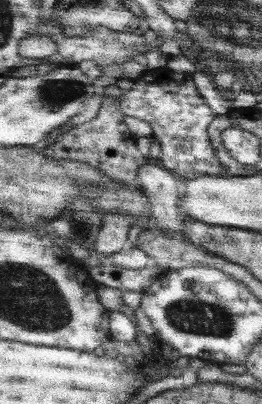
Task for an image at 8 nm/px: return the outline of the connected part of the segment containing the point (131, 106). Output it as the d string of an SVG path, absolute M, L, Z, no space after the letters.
M144 73L134 79L131 89L123 93L120 108L125 115L148 122L152 126L154 134L152 137L161 146L162 165L175 172L181 180L196 179L203 175L228 175L208 135L209 125L217 115L194 85L192 76L184 77L182 81L178 79L172 81L178 85L174 91L168 89L168 77L156 91L144 91L146 89L144 76L148 74Z

